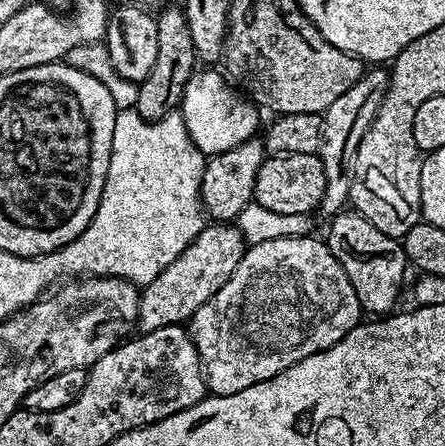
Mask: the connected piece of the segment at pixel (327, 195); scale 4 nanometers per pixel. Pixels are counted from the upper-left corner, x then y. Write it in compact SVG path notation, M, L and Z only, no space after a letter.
M363 76L351 88L343 92L343 95L331 104L330 108L322 114L323 136L321 137L320 155L324 164L324 172L328 180L324 189L323 200L319 208L329 208L329 218L340 213L349 202L351 181L355 174L355 159L358 156L359 141L370 126L383 96L386 95L388 81L372 82L369 76Z

